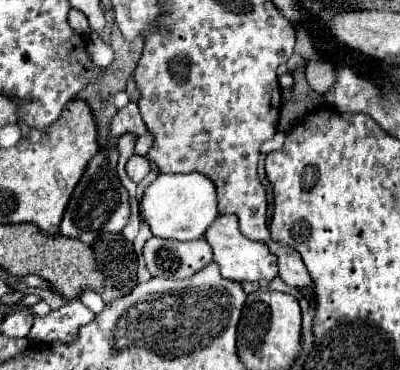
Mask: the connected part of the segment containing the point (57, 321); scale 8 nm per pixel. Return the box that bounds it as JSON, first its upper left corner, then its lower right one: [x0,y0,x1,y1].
[29,300,95,344]

